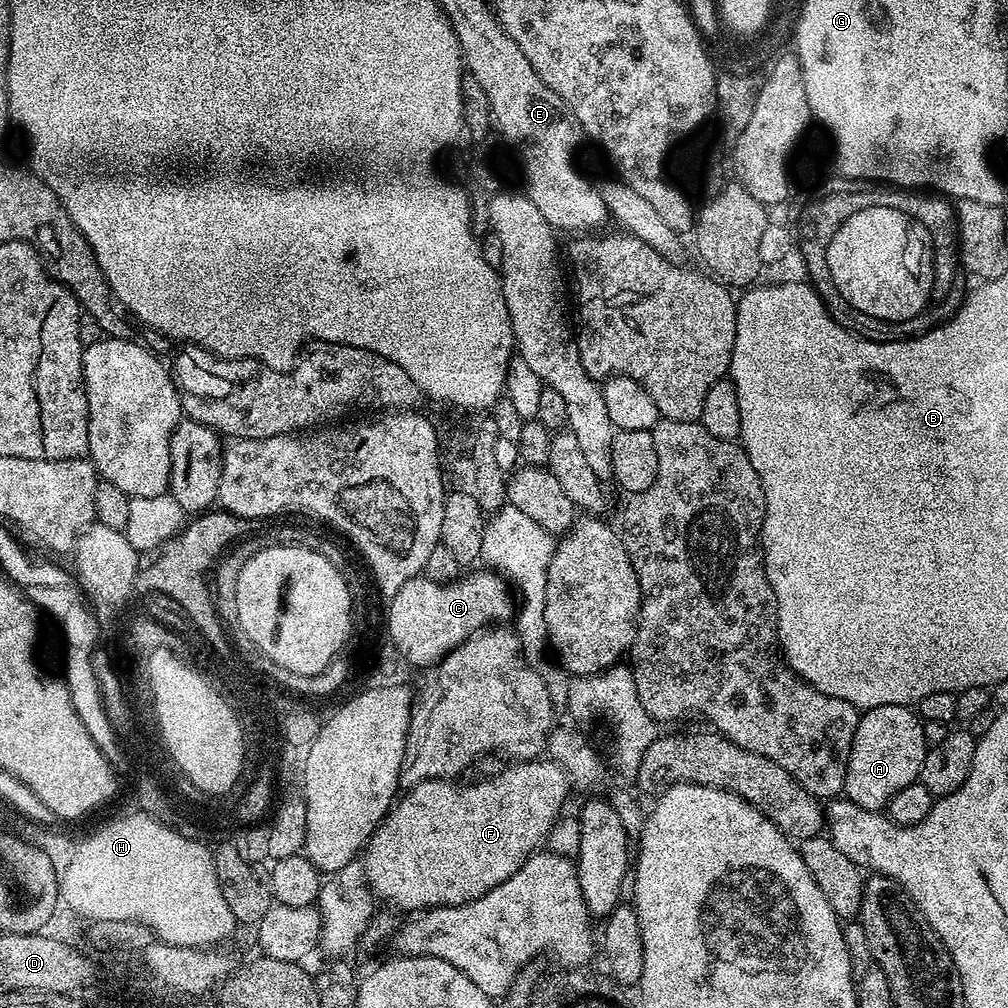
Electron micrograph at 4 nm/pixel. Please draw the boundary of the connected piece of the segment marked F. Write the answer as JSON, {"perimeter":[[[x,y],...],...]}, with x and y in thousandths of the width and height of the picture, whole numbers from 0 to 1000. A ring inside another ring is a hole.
{"perimeter":[[[533,752],[530,754],[522,754],[519,756],[508,756],[505,762],[500,762],[496,767],[493,768],[489,774],[476,774],[473,778],[452,778],[456,776],[449,776],[447,773],[442,774],[424,774],[423,776],[419,776],[415,780],[411,780],[410,782],[404,783],[390,797],[389,803],[381,809],[381,813],[378,817],[374,819],[371,823],[371,827],[367,832],[365,832],[365,836],[359,845],[359,856],[361,859],[361,869],[365,872],[365,882],[369,884],[370,890],[374,894],[382,893],[382,898],[388,899],[390,902],[396,903],[398,901],[399,904],[405,905],[404,907],[416,907],[427,901],[439,901],[441,897],[461,897],[462,895],[466,895],[467,893],[473,893],[474,891],[478,891],[482,888],[486,883],[490,883],[490,879],[494,879],[498,875],[502,875],[502,871],[506,871],[510,867],[514,867],[514,863],[518,863],[518,859],[522,854],[525,853],[528,849],[532,848],[534,842],[543,834],[544,828],[546,827],[546,823],[552,817],[553,813],[557,813],[558,807],[552,802],[552,758],[546,752]]]}

